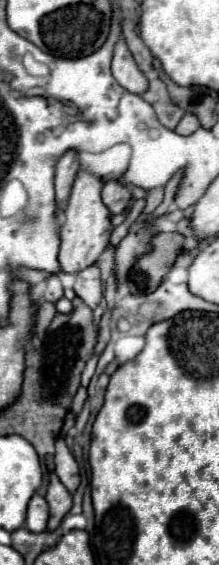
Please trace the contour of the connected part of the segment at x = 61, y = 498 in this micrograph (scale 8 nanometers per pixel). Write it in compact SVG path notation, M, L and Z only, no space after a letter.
M47 457L47 467L51 471L51 483L49 483L49 489L47 489L47 503L49 503L49 511L51 511L51 517L49 517L49 525L47 525L47 531L55 531L61 523L61 519L69 513L73 501L71 501L71 493L63 487L63 483L59 483L55 471L53 471L53 457Z

